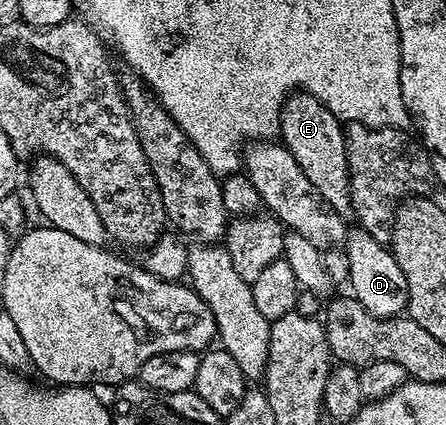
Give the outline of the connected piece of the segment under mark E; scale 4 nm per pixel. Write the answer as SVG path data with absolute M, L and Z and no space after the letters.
M293 91L283 101L283 110L279 112L279 134L284 147L293 153L293 161L301 165L301 173L309 177L313 189L344 217L352 214L351 174L345 157L344 124L317 97L308 91Z

